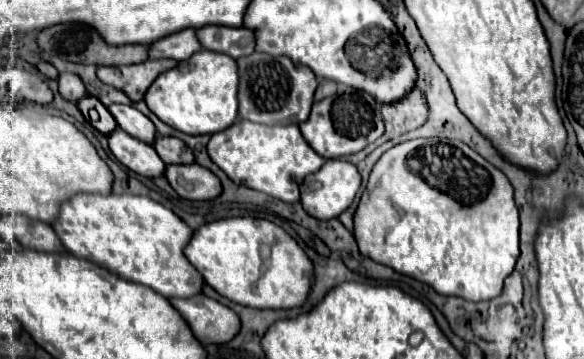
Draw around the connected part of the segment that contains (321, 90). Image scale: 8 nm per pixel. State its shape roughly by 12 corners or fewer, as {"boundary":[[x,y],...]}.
{"boundary":[[321,80],[315,100],[337,92],[337,82]]}

